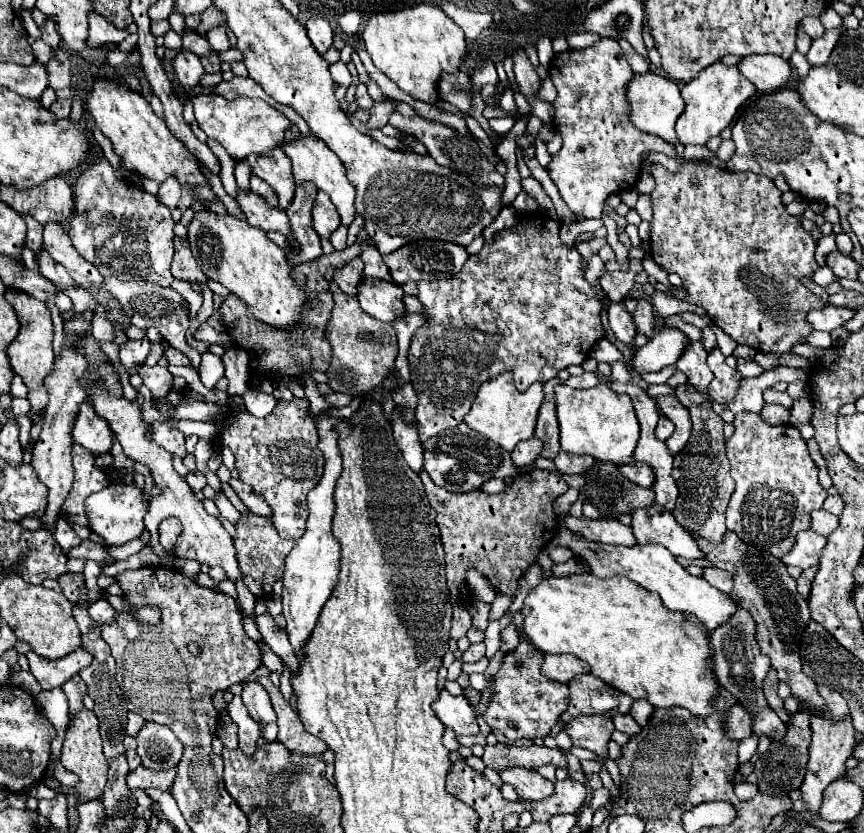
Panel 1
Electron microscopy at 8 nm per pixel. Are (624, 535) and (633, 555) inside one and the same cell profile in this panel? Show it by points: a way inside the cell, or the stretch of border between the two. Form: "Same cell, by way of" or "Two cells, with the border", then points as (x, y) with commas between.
Two cells, with the border (564, 527), (578, 535), (582, 535), (582, 537), (591, 542), (625, 546), (634, 546), (638, 543)

